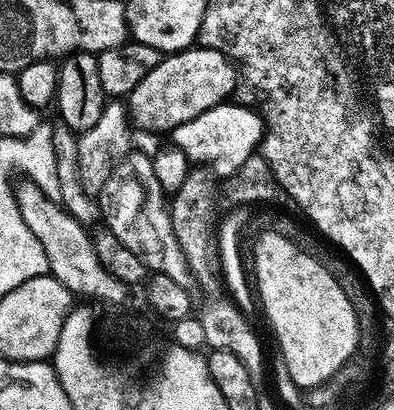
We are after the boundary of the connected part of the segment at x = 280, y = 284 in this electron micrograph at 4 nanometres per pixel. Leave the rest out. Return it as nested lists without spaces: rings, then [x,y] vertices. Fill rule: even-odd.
[[[278,231],[263,233],[255,245],[253,285],[259,288],[257,301],[263,304],[263,313],[275,332],[292,386],[313,390],[344,372],[358,347],[358,319],[353,303],[317,259],[297,251]]]

